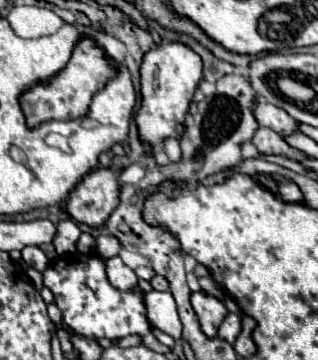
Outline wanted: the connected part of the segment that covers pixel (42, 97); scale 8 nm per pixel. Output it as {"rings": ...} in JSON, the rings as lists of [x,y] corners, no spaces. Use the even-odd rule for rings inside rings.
{"rings":[[[83,33],[73,49],[71,59],[57,75],[21,93],[19,103],[25,113],[27,127],[33,129],[45,121],[53,121],[53,119],[69,121],[69,119],[81,119],[89,115],[89,105],[93,95],[101,91],[107,85],[107,81],[111,81],[115,75],[117,75],[117,69],[113,61],[107,57],[107,53],[103,51],[103,47],[89,33]]]}

